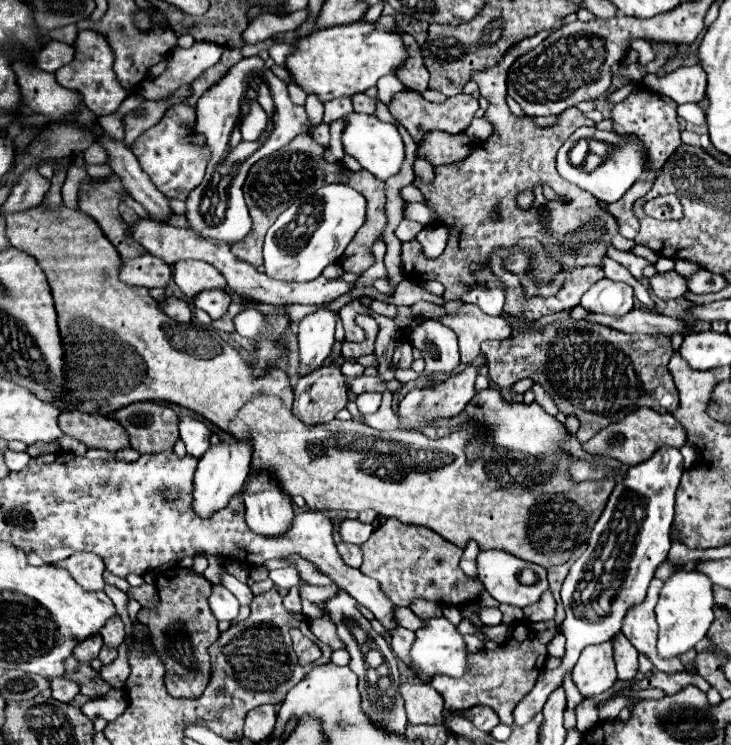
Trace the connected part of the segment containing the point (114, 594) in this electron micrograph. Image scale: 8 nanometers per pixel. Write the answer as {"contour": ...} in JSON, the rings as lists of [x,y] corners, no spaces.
{"contour":[[[106,586],[106,588],[104,588],[104,592],[106,592],[106,594],[108,594],[108,598],[114,602],[114,606],[116,606],[116,610],[118,610],[118,614],[120,614],[120,616],[122,616],[122,620],[124,620],[124,626],[132,624],[132,622],[130,622],[130,618],[128,618],[128,610],[126,610],[126,600],[128,600],[126,592],[118,590],[116,586]]]}

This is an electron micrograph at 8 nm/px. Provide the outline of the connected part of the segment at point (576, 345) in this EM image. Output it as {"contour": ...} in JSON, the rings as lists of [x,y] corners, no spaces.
{"contour":[[[562,318],[544,330],[520,330],[512,338],[502,342],[484,342],[482,352],[488,362],[490,378],[498,388],[510,388],[522,378],[534,378],[534,382],[544,384],[546,392],[558,404],[558,410],[568,414],[576,414],[580,418],[580,428],[576,438],[584,444],[602,428],[612,422],[620,422],[628,414],[638,408],[652,408],[660,414],[674,412],[678,408],[678,392],[674,380],[668,372],[670,356],[674,354],[672,342],[668,336],[634,336],[626,332],[618,332],[600,324],[586,324],[586,320]]]}

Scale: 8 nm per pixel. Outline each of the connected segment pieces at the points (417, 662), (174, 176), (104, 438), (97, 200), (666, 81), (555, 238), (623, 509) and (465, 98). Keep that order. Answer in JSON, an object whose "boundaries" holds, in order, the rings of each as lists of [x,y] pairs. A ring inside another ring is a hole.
{"boundaries":[[[[396,606],[394,618],[396,618],[396,624],[400,624],[400,626],[404,626],[408,630],[416,631],[414,632],[416,638],[414,638],[412,648],[410,648],[410,666],[408,668],[410,668],[410,672],[414,674],[414,678],[418,682],[426,684],[434,676],[462,678],[468,672],[470,652],[468,652],[468,648],[464,644],[464,636],[458,632],[458,628],[450,620],[446,620],[444,616],[420,619],[410,608],[404,608],[404,606]]],[[[176,104],[164,114],[164,118],[156,126],[146,130],[132,144],[132,152],[140,160],[140,166],[144,170],[148,170],[150,180],[166,198],[186,200],[188,192],[192,188],[196,188],[198,182],[202,182],[202,178],[204,178],[204,170],[208,164],[210,152],[208,152],[208,148],[198,148],[198,146],[190,144],[188,138],[192,136],[192,132],[188,132],[184,126],[186,122],[194,122],[194,116],[196,116],[194,108],[190,108],[186,104]]],[[[62,412],[58,426],[66,436],[76,438],[86,448],[102,448],[108,452],[130,448],[128,432],[110,418],[86,416],[82,412]]],[[[110,178],[98,184],[90,184],[88,180],[78,194],[80,212],[98,222],[104,236],[118,248],[122,260],[134,260],[138,256],[144,256],[146,250],[132,240],[128,224],[118,214],[118,204],[124,194],[128,192],[122,188],[122,180],[119,178]]],[[[688,66],[688,68],[678,68],[670,76],[658,78],[654,74],[644,76],[644,84],[654,92],[660,92],[664,96],[670,96],[678,104],[686,102],[698,102],[706,94],[706,72],[702,66]]],[[[542,30],[530,38],[524,38],[522,42],[514,44],[504,58],[500,58],[494,66],[472,72],[472,80],[478,84],[480,94],[490,102],[484,120],[488,120],[494,128],[494,132],[484,142],[476,142],[472,152],[454,164],[448,166],[434,166],[434,180],[424,182],[422,178],[414,178],[414,186],[420,188],[420,192],[426,198],[426,206],[432,208],[432,212],[438,218],[438,224],[448,226],[448,244],[444,252],[435,259],[422,256],[420,244],[402,244],[402,266],[404,276],[412,282],[426,282],[426,280],[438,280],[446,286],[444,302],[460,300],[462,294],[474,290],[474,288],[502,288],[500,280],[494,280],[494,272],[490,270],[490,254],[494,250],[506,248],[514,250],[516,244],[522,238],[536,238],[544,244],[544,250],[548,252],[548,258],[552,262],[560,262],[562,270],[558,272],[551,284],[534,284],[530,276],[526,276],[528,268],[528,256],[524,252],[514,252],[506,268],[520,276],[520,284],[524,294],[530,296],[549,297],[555,295],[563,286],[567,272],[574,268],[584,266],[600,266],[606,258],[606,248],[612,244],[614,230],[618,230],[618,224],[614,222],[614,216],[602,208],[600,200],[596,200],[590,192],[566,182],[554,168],[554,158],[558,148],[564,144],[564,140],[580,126],[596,126],[594,120],[586,118],[578,108],[566,108],[562,114],[558,114],[558,122],[550,126],[538,126],[536,118],[532,116],[514,116],[506,104],[506,68],[510,68],[510,62],[514,62],[522,52],[528,52],[530,48],[536,48],[544,38],[548,38],[550,30]],[[544,186],[550,186],[558,200],[548,200],[544,196]],[[532,188],[534,192],[534,204],[530,210],[522,210],[516,204],[516,198],[520,192]],[[492,210],[498,210],[498,218],[492,218]],[[473,262],[480,264],[480,270],[470,270]]],[[[660,448],[650,460],[630,466],[624,480],[616,484],[610,500],[598,518],[586,552],[572,564],[562,584],[562,602],[566,620],[562,634],[566,636],[566,654],[560,668],[544,670],[532,692],[514,708],[514,724],[528,724],[548,698],[562,684],[562,678],[576,664],[580,652],[590,644],[602,644],[614,638],[630,606],[644,600],[656,568],[670,552],[670,524],[674,520],[674,494],[682,476],[682,454],[676,448]]],[[[398,92],[396,96],[392,96],[388,110],[410,132],[414,142],[420,142],[420,138],[428,130],[444,130],[444,132],[450,132],[450,134],[464,132],[468,128],[468,124],[472,122],[474,112],[478,110],[478,100],[472,98],[470,94],[458,94],[458,96],[452,96],[452,98],[446,98],[446,102],[442,102],[442,104],[432,104],[416,92]]]]}

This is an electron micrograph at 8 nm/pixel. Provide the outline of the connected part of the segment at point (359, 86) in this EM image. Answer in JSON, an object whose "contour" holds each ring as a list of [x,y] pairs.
{"contour":[[[380,16],[376,22],[360,20],[312,32],[298,42],[298,48],[286,60],[286,68],[290,70],[292,80],[304,88],[304,92],[314,92],[322,102],[326,102],[376,86],[382,76],[396,74],[406,60],[408,50],[402,42],[400,26],[392,16]]]}

